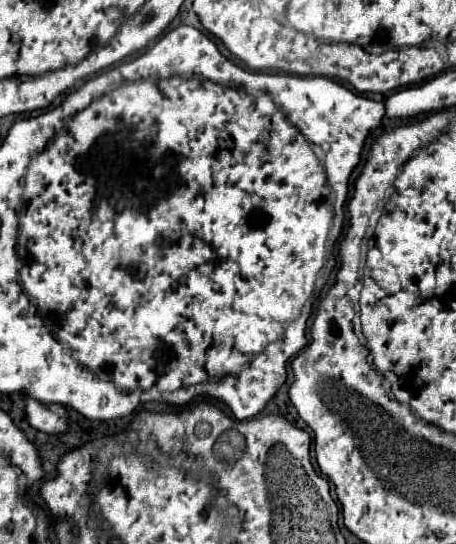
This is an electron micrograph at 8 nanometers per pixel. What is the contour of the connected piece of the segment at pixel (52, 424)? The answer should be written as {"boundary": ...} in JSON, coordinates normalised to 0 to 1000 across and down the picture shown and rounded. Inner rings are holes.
{"boundary":[[[68,730],[59,733],[59,770],[77,789],[112,800],[138,800],[151,789],[151,763],[138,744],[90,744]]]}

